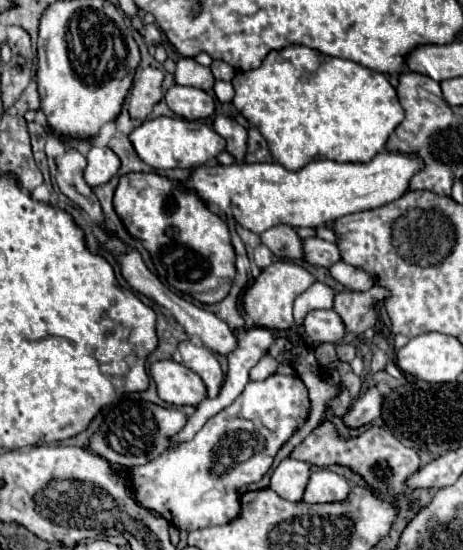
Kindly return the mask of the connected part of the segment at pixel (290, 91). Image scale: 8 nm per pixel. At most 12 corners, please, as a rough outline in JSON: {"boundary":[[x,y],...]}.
{"boundary":[[302,45],[232,79],[276,163],[368,163],[404,119],[382,73]]}

